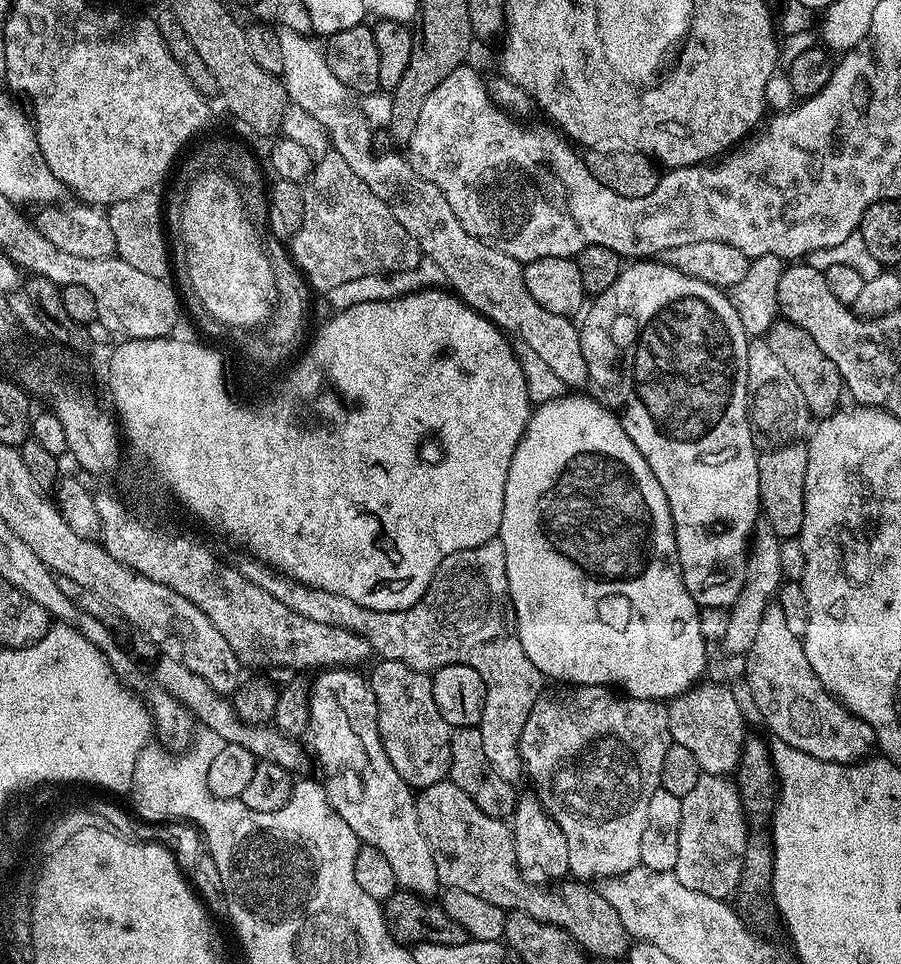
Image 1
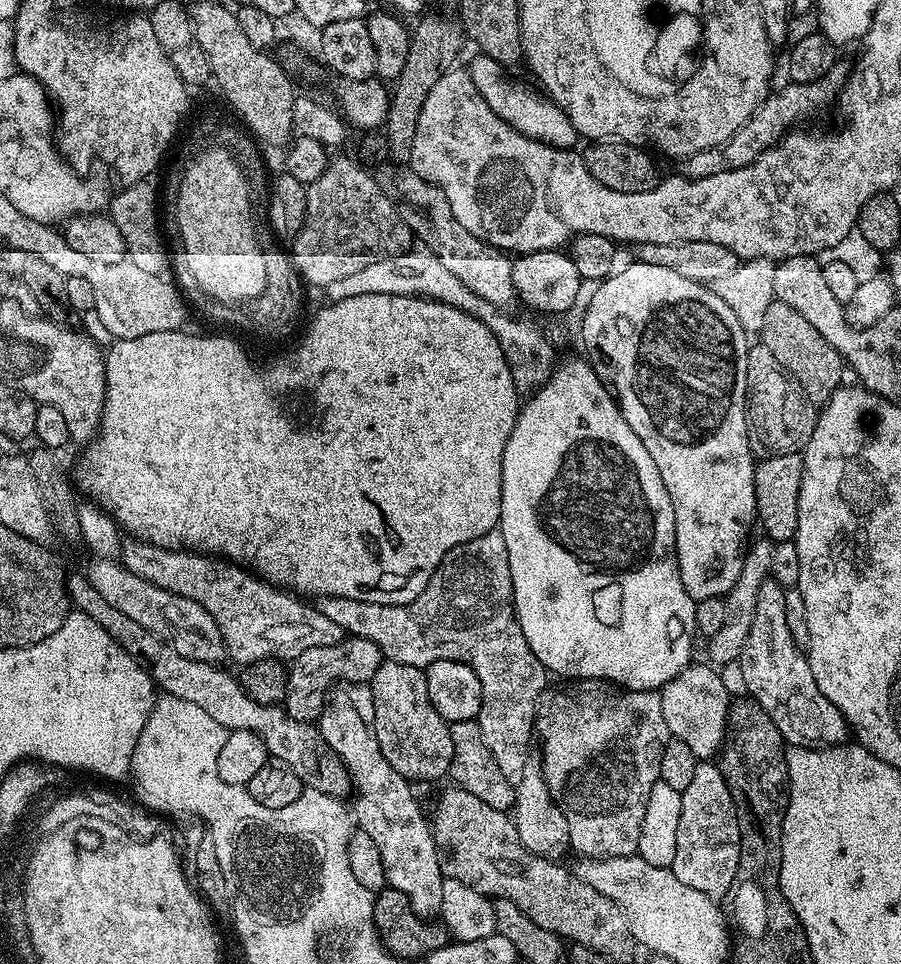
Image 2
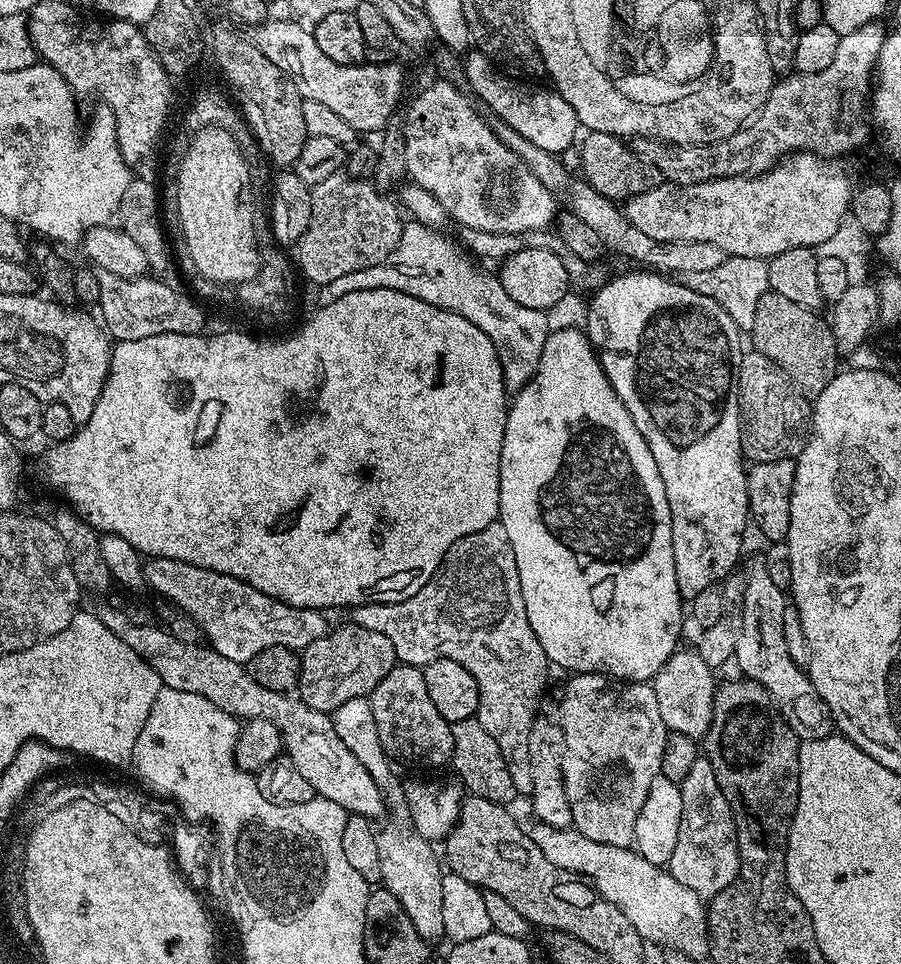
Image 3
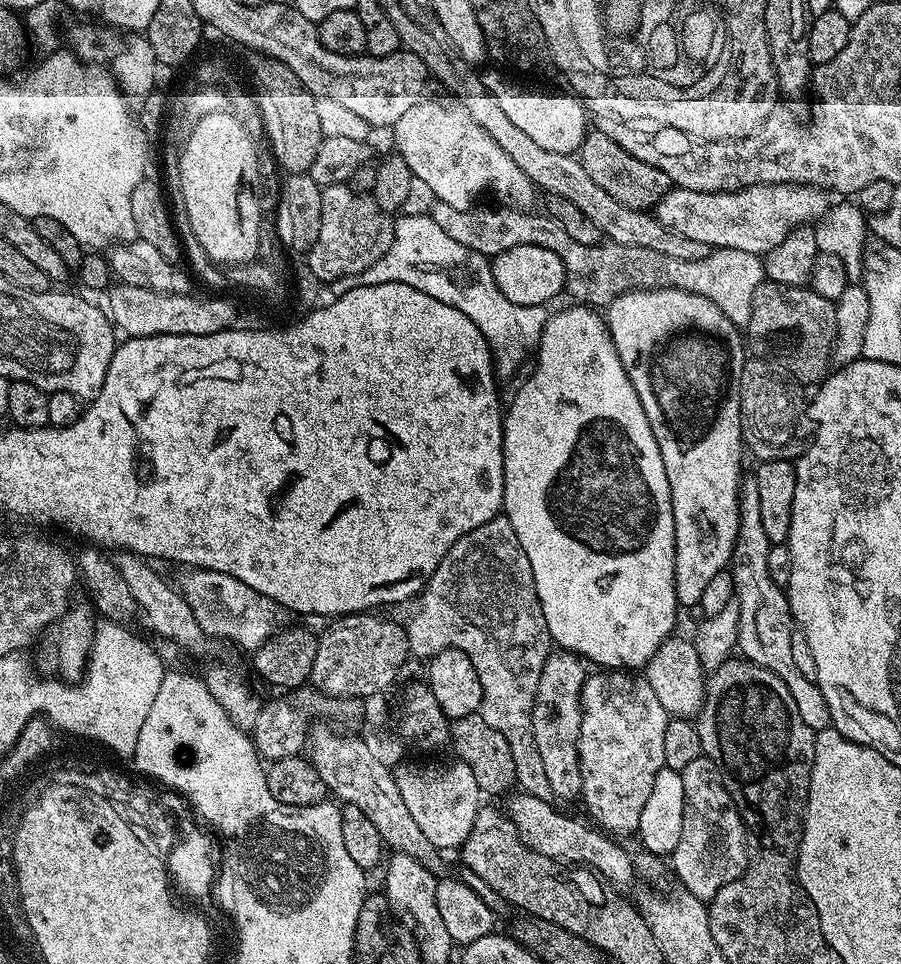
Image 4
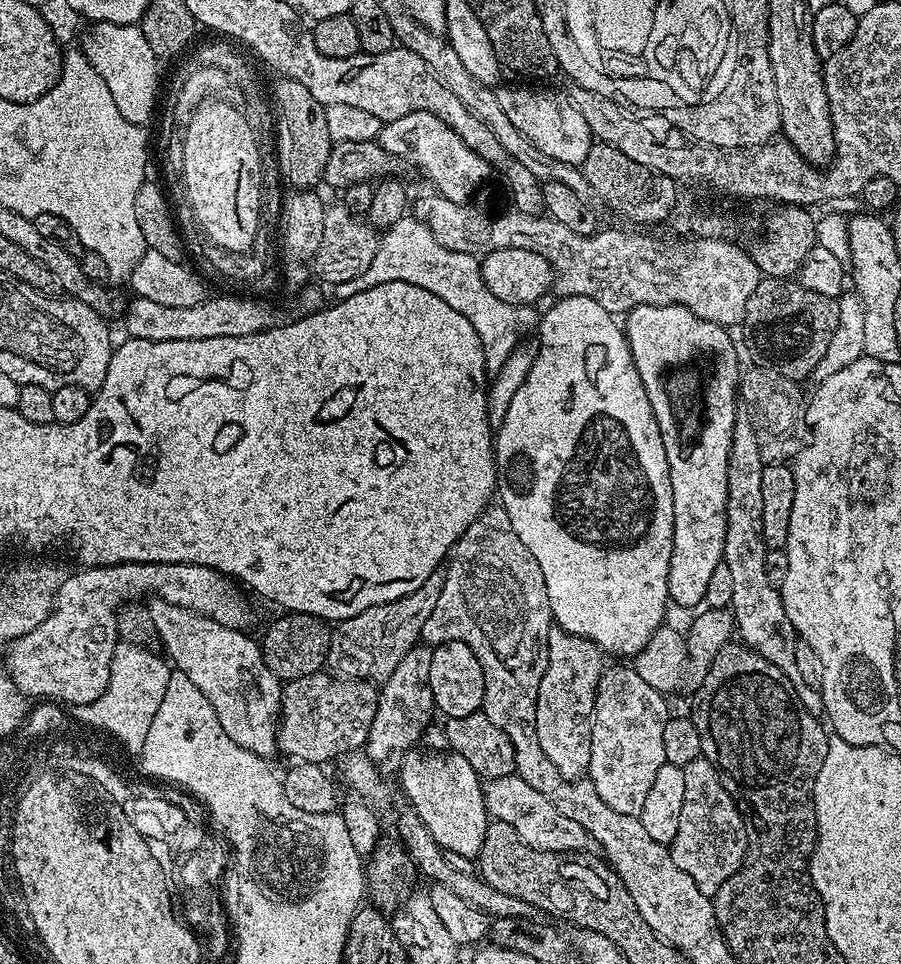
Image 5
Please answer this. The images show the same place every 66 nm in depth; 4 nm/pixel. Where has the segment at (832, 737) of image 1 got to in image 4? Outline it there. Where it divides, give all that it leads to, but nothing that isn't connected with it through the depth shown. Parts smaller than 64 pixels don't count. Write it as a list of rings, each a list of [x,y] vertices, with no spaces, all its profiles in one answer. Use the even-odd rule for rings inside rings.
[[[748,474],[740,482],[740,517],[738,518],[738,538],[732,548],[730,571],[736,587],[734,603],[738,606],[738,652],[741,657],[766,670],[770,670],[790,690],[794,706],[814,730],[827,728],[830,724],[828,703],[815,682],[807,680],[794,666],[794,654],[790,651],[790,638],[794,631],[792,611],[788,605],[788,593],[774,582],[768,568],[768,557],[772,554],[772,543],[762,530],[762,510],[758,506],[758,482],[755,475]]]

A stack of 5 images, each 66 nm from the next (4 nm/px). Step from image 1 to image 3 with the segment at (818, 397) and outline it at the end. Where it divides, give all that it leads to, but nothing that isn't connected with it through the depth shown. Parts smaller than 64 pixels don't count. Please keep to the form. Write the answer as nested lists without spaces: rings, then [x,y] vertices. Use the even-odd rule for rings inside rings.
[[[770,290],[762,298],[754,326],[750,329],[751,347],[766,358],[778,362],[778,366],[782,366],[782,370],[786,370],[786,374],[790,374],[793,382],[806,394],[821,392],[838,371],[836,334],[829,321],[825,317],[823,320],[820,314]]]

